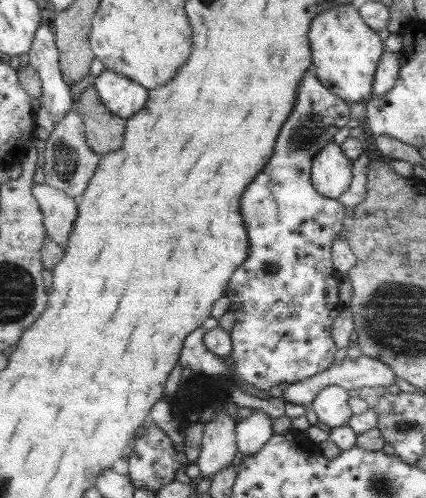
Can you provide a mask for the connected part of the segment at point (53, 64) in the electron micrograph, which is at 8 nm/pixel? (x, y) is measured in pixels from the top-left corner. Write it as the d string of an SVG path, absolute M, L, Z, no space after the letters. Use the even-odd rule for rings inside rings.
M41 26L37 30L33 47L31 47L31 53L29 54L29 61L31 66L35 67L35 70L39 71L40 77L42 78L42 89L43 96L40 98L40 108L37 111L37 117L35 122L35 133L41 144L45 143L46 140L55 133L55 128L61 120L65 120L65 116L72 109L75 104L74 98L71 97L69 91L70 85L64 77L63 71L59 65L59 50L57 50L57 44L55 44L56 38L55 33L51 32L49 26Z

